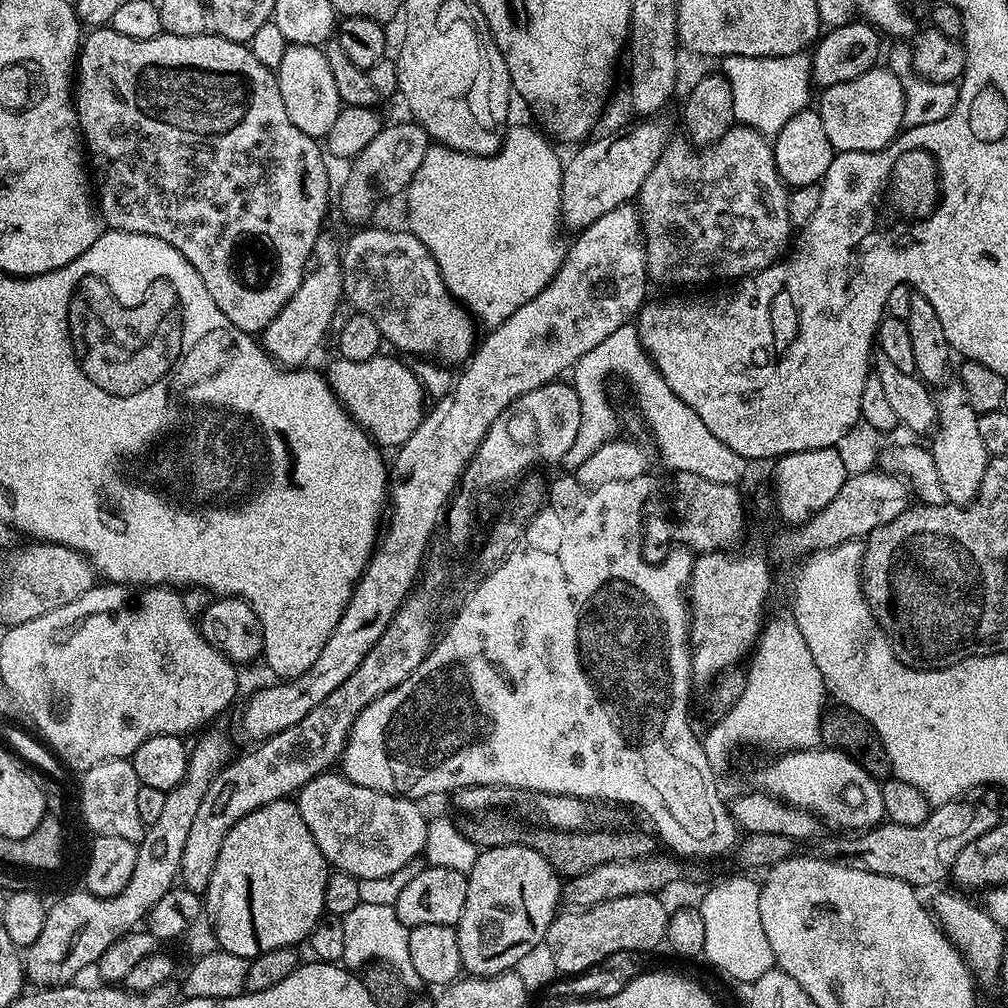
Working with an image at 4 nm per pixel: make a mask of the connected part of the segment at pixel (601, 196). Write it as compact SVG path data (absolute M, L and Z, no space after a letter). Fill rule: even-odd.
M640 118L616 137L600 136L581 143L569 160L563 161L564 173L560 179L560 218L565 229L579 230L598 222L602 214L610 214L618 206L635 201L640 194L646 174L668 145L670 133L664 118Z

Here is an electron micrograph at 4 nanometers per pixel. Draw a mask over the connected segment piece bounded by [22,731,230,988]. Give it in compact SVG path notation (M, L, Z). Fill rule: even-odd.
M205 731L188 753L188 769L180 784L166 791L166 802L158 813L158 819L147 825L145 834L136 844L134 874L126 882L122 894L100 900L86 890L64 896L56 905L51 905L46 914L46 926L42 934L34 938L22 956L24 975L33 985L40 988L54 988L73 983L83 968L90 969L102 958L111 944L137 927L148 912L177 883L182 862L182 849L190 835L194 814L208 793L210 782L224 769L230 759L228 740L220 732Z

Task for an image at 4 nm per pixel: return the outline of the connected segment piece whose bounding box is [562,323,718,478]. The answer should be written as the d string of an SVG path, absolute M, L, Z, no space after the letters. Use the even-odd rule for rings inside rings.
M631 323L614 330L614 334L610 334L604 342L598 342L598 346L594 346L594 350L587 352L576 364L574 387L582 406L582 423L578 426L578 438L574 438L574 446L566 450L563 467L573 470L582 466L588 456L617 435L616 412L604 389L604 383L611 372L617 372L628 379L628 384L636 395L636 404L656 439L661 462L672 468L673 473L685 472L698 474L698 478L708 477L708 460L718 458L718 440L710 434L710 430L706 430L706 422L702 422L702 418L698 418L698 414L690 410L690 406L686 406L686 402L682 402L682 398L678 398L678 394L670 390L670 386L666 386L666 378L658 374Z

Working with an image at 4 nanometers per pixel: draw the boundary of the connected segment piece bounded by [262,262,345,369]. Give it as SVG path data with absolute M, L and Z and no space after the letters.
M339 263L320 264L315 268L316 265L305 275L303 282L298 286L298 290L294 290L290 302L286 302L286 306L282 306L282 310L274 318L274 322L270 322L270 326L266 326L262 333L265 352L285 369L304 366L309 363L308 359L311 358L312 351L323 342L324 335L329 335L334 310L337 309L340 300L345 299L344 270Z

